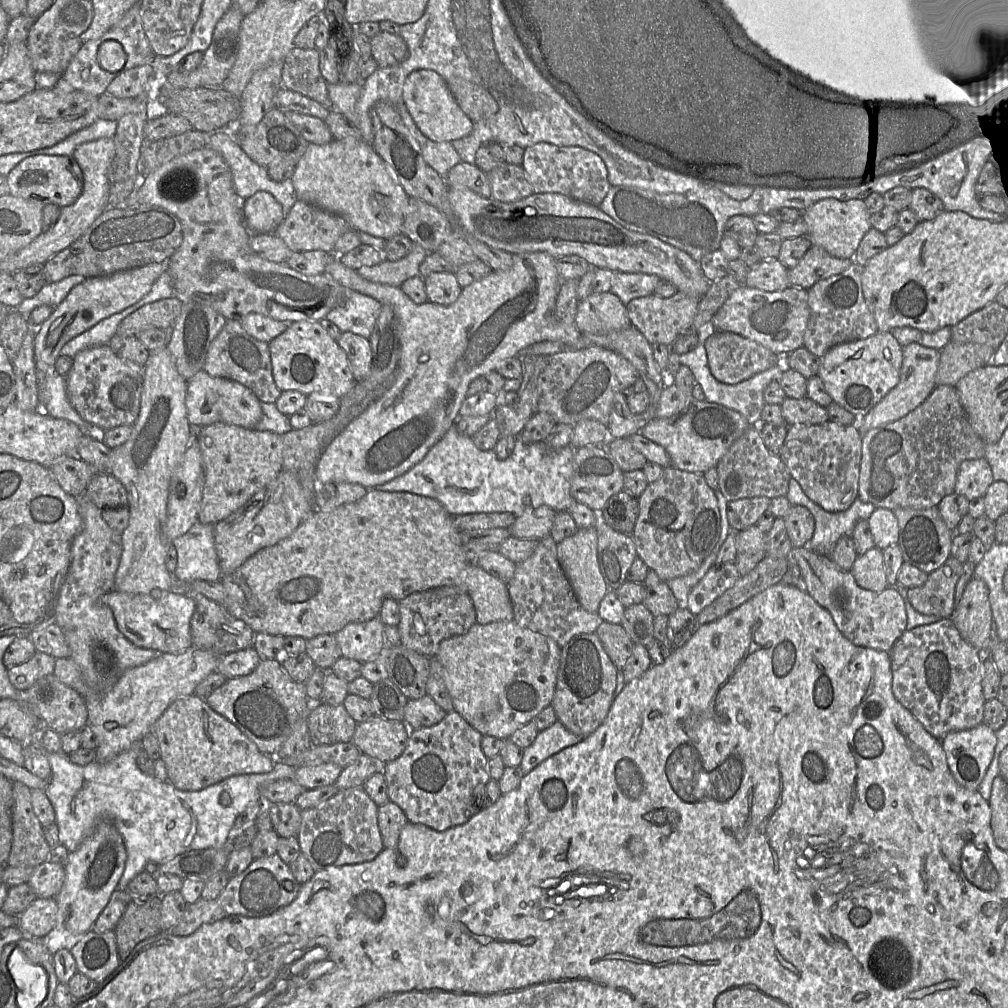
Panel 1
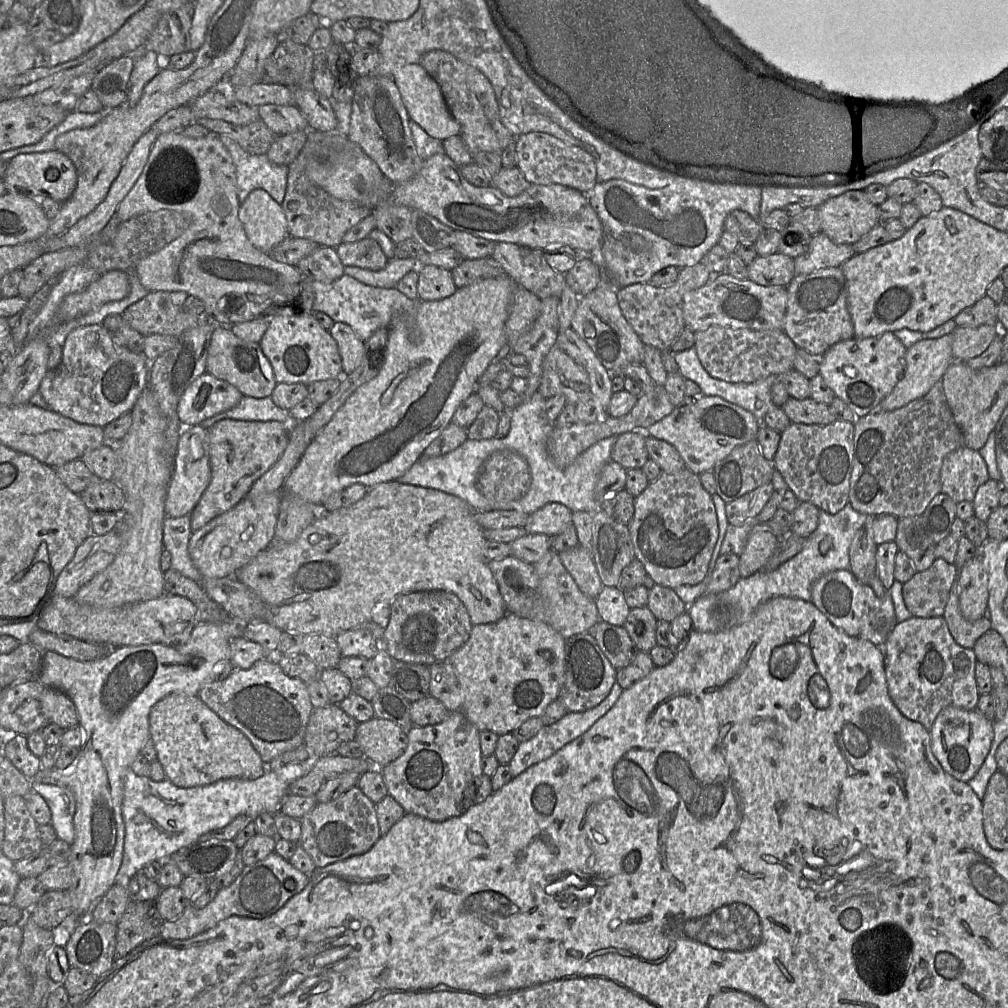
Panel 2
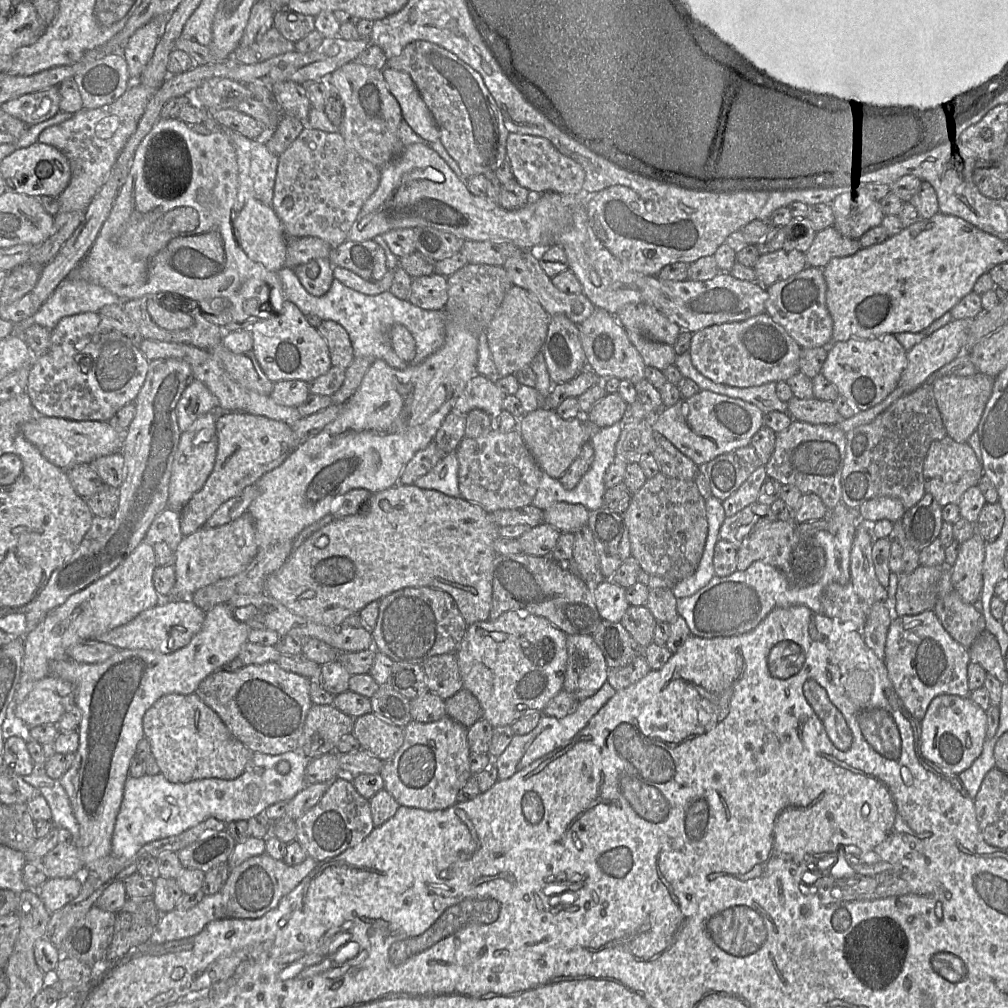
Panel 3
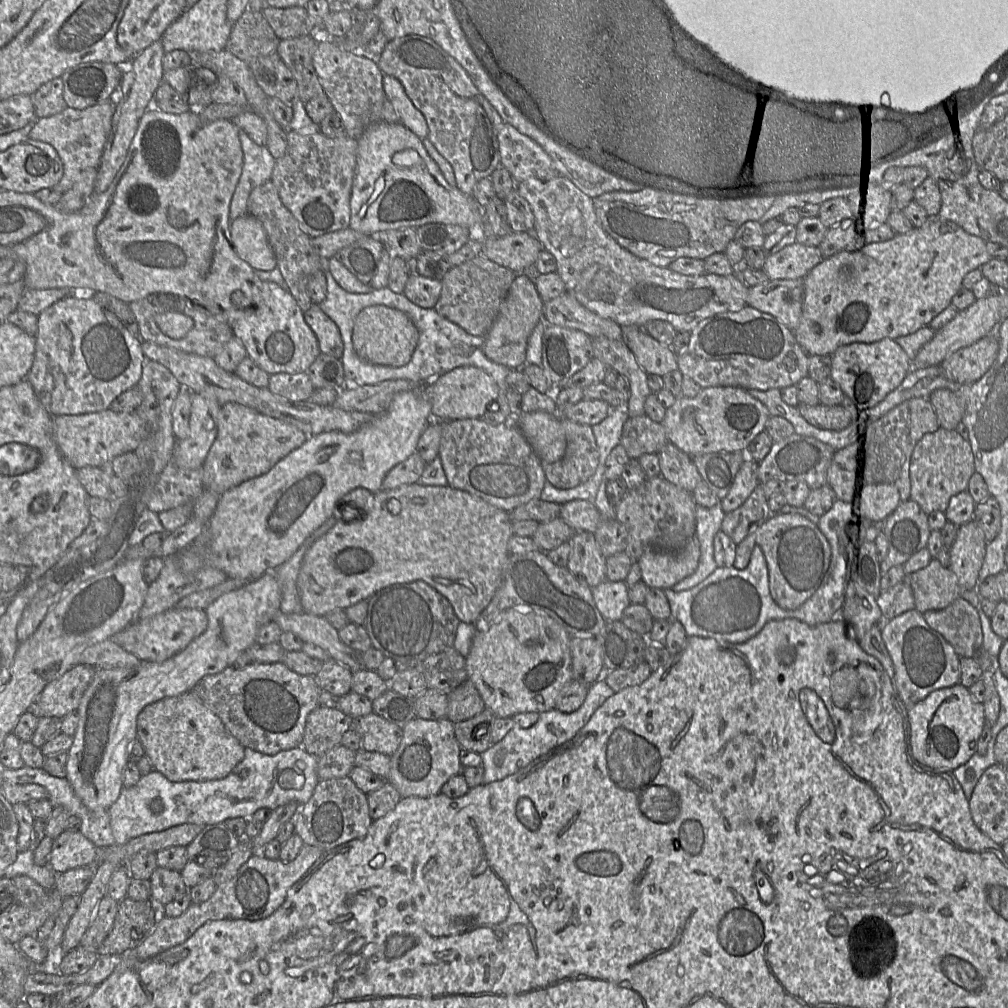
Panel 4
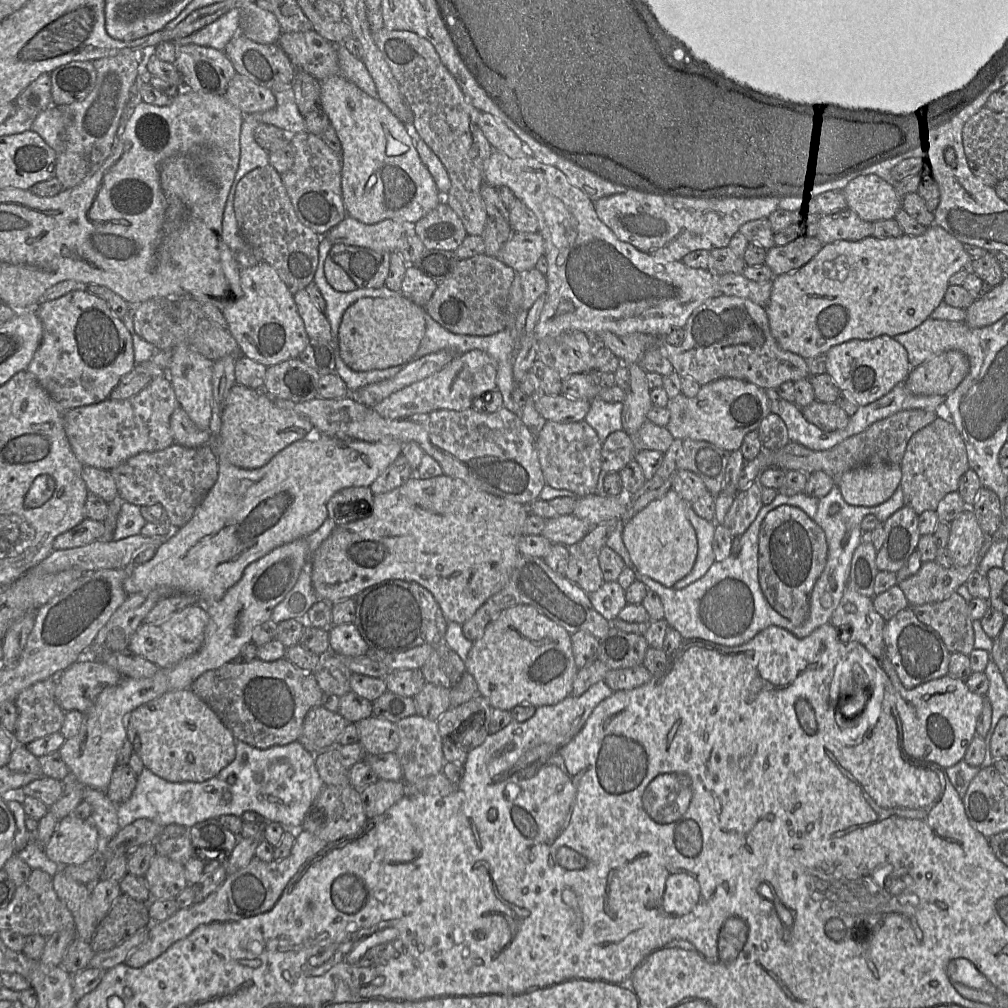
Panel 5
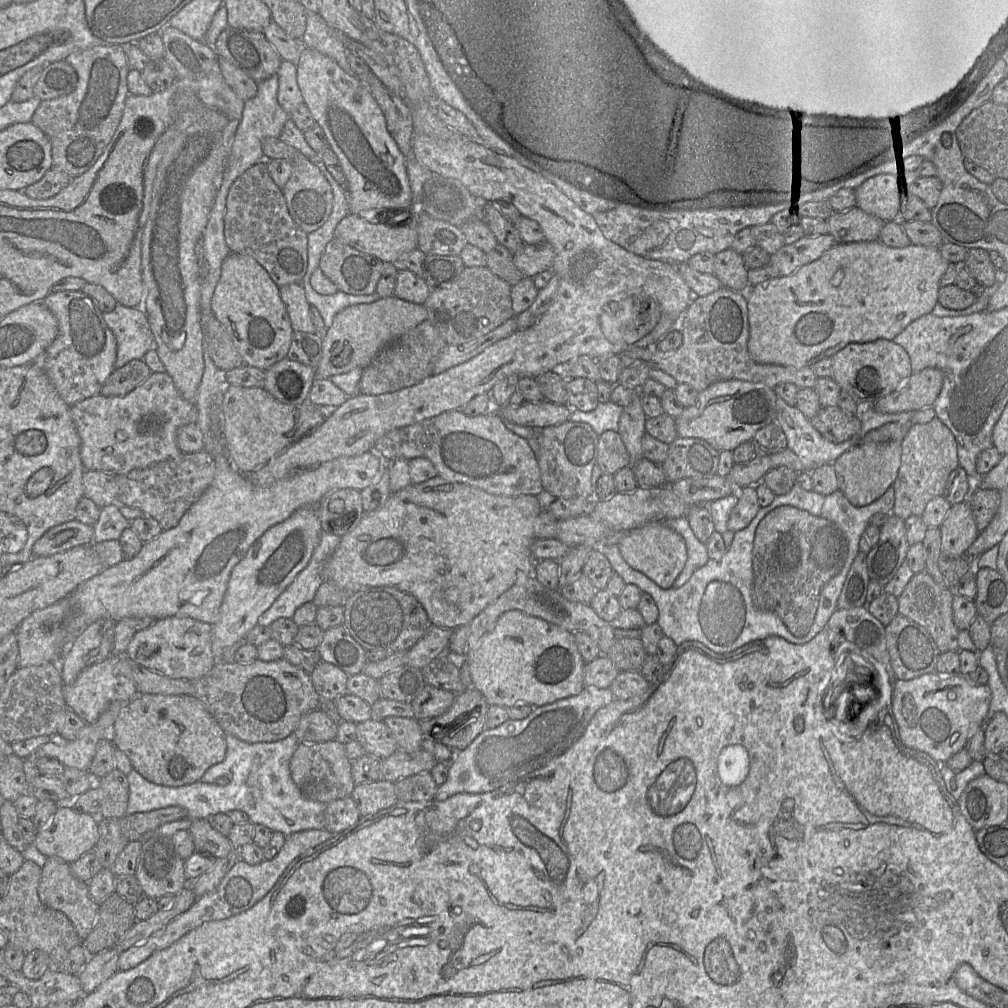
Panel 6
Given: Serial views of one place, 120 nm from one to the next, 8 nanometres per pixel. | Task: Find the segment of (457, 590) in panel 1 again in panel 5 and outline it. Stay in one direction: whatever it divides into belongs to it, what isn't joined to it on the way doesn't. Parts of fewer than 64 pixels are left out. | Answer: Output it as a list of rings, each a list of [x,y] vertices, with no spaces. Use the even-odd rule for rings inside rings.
[[[388,580],[363,590],[353,599],[356,603],[354,625],[370,649],[386,654],[398,654],[422,645],[435,648],[444,641],[448,621],[432,593],[416,582]]]

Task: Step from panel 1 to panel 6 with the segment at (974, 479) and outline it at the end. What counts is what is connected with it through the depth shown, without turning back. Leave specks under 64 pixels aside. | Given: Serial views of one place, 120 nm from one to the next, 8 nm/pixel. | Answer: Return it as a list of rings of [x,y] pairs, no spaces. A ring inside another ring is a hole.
[[[937,417],[925,424],[913,425],[901,441],[901,464],[892,488],[895,502],[892,515],[907,520],[911,516],[921,516],[926,505],[938,496],[943,496],[949,475],[959,467],[957,441],[951,430]]]

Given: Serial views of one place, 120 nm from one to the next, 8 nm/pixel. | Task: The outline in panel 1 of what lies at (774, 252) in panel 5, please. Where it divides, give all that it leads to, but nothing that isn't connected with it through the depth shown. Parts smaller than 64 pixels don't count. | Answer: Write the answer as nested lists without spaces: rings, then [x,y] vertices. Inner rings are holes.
[[[777,258],[762,259],[756,266],[748,269],[744,284],[768,292],[784,290],[790,285],[788,268]]]

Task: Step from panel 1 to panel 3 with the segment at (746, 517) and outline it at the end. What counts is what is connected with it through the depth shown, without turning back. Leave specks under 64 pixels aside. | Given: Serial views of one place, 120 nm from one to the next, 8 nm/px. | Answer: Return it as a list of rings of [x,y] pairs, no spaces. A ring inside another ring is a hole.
[[[760,465],[734,494],[722,501],[726,517],[733,516],[757,502],[760,489],[767,478],[765,465]]]

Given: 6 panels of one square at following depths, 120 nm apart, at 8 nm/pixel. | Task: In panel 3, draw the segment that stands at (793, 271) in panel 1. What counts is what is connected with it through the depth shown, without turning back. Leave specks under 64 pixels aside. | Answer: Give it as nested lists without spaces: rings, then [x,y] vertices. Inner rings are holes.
[[[831,225],[816,232],[811,246],[805,252],[807,266],[824,268],[831,259],[851,256],[860,249],[858,239],[843,236]]]

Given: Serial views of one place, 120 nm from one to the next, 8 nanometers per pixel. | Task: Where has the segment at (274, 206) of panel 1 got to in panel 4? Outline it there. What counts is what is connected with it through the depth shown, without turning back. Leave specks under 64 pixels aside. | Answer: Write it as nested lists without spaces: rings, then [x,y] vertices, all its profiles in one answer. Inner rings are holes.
[[[247,213],[232,221],[230,234],[238,256],[252,268],[270,271],[277,267],[266,231],[254,216]]]

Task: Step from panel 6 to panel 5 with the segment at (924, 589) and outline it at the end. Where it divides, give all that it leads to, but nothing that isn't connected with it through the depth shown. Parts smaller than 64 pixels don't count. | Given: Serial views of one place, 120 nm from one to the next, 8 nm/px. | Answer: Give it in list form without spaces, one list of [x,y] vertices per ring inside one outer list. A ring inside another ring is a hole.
[[[958,593],[940,602],[909,608],[919,621],[940,635],[950,653],[969,655],[974,649],[973,619],[967,601]]]

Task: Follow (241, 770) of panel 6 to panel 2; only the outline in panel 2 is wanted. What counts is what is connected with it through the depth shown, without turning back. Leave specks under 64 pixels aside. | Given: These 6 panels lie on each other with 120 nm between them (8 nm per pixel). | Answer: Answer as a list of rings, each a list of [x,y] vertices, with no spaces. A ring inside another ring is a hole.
[[[314,758],[302,763],[290,763],[277,769],[268,769],[256,779],[224,779],[209,785],[182,788],[169,780],[153,781],[150,777],[136,775],[129,769],[124,781],[122,815],[125,828],[123,859],[117,875],[119,883],[127,883],[134,875],[141,873],[150,862],[164,861],[178,850],[191,846],[212,831],[228,825],[235,817],[245,815],[252,820],[262,814],[279,812],[283,801],[289,796],[292,782],[313,770]]]

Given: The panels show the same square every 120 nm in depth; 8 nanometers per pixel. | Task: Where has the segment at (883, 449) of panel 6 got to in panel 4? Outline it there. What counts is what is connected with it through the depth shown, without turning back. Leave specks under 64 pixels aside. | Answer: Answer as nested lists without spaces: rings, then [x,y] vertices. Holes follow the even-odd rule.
[[[880,483],[861,488],[849,500],[849,507],[856,513],[873,519],[886,519],[902,502],[898,488]]]

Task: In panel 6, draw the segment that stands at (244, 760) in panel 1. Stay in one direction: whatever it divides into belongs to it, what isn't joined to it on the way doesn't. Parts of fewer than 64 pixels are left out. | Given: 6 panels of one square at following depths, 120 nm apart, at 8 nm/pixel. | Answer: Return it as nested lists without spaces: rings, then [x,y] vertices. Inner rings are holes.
[[[136,695],[120,710],[111,729],[110,740],[129,758],[133,769],[146,780],[168,787],[200,781],[211,766],[225,759],[227,752],[226,733],[194,695]]]

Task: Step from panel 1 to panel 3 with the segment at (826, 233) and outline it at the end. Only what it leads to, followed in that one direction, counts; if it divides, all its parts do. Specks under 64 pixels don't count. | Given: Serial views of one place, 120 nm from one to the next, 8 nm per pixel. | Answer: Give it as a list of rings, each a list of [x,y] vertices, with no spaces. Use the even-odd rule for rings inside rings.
[[[855,187],[836,196],[829,204],[833,210],[833,226],[843,236],[860,239],[868,230],[882,224],[886,216],[881,202],[875,197],[872,187]]]

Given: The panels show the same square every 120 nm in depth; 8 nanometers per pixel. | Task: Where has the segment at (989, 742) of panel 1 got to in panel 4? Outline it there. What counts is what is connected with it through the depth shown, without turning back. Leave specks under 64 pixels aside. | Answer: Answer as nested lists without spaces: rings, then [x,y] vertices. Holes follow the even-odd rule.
[[[961,683],[932,691],[907,712],[909,750],[919,764],[939,771],[953,771],[976,752],[985,725],[984,705],[975,701]]]

